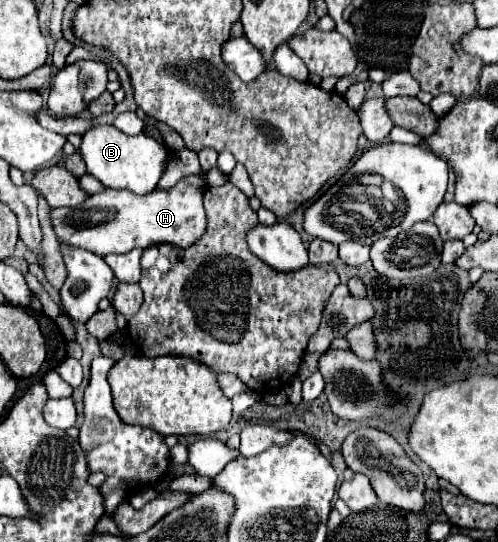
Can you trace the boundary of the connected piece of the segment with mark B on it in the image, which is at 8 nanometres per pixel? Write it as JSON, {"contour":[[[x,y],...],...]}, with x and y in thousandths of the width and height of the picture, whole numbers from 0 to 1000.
{"contour":[[[221,229],[181,236],[165,251],[161,284],[177,306],[177,317],[189,321],[213,347],[261,351],[277,362],[289,362],[289,358],[301,358],[305,351],[313,351],[317,332],[329,321],[329,306],[337,295],[333,269],[321,258],[313,258],[309,251],[297,251],[289,244],[281,244],[273,251],[257,251]]]}

